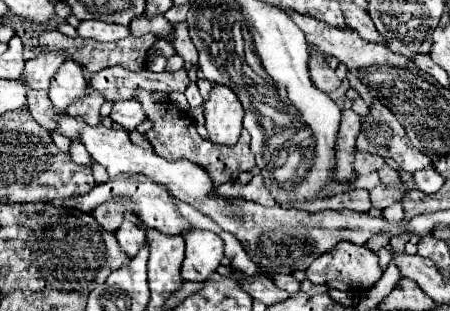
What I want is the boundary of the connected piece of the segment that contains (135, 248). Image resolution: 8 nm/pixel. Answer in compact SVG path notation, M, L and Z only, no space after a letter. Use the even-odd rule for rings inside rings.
M123 222L115 236L119 240L121 250L129 256L135 256L141 250L141 246L145 246L145 228L133 222Z

